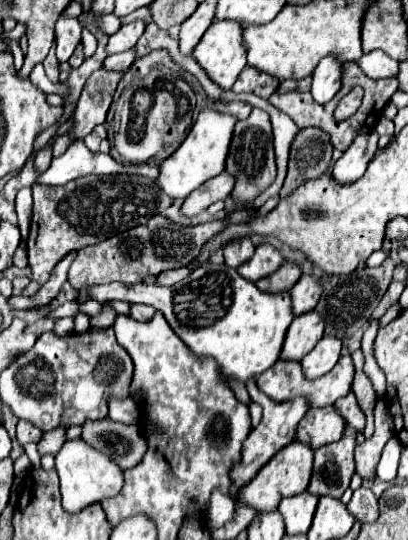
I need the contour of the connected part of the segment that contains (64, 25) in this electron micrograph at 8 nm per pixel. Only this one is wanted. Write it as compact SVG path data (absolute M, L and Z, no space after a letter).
M60 16L60 20L56 22L56 56L60 62L66 62L76 44L80 42L80 24L76 18L72 16Z

